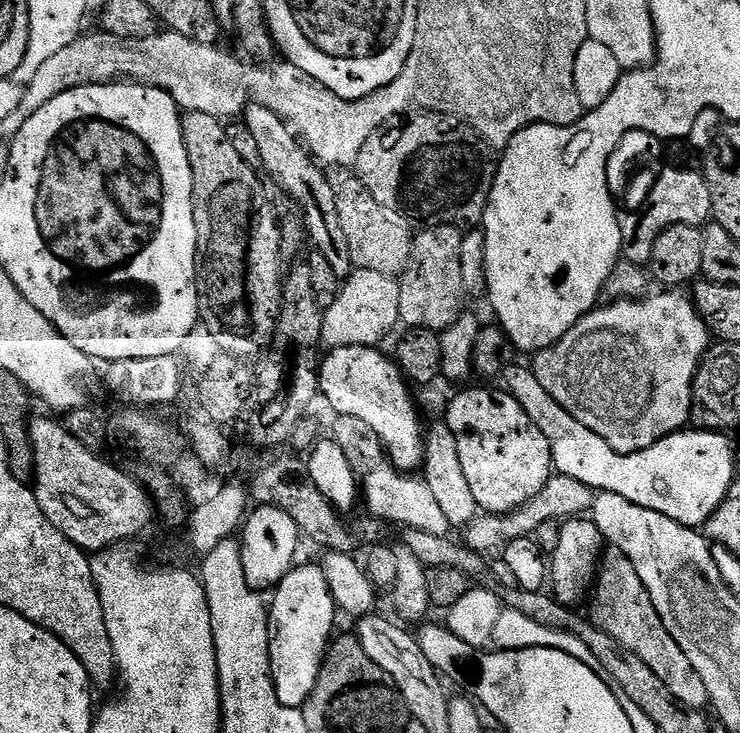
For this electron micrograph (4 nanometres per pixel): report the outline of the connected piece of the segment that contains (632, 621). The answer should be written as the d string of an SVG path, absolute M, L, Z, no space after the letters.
M608 546L603 549L596 574L594 591L590 596L592 613L590 619L596 627L600 628L614 642L618 642L630 654L638 654L658 678L662 678L662 683L666 685L666 690L674 694L674 698L679 704L686 708L704 710L709 707L710 701L706 682L698 678L698 670L690 666L690 658L682 654L682 646L670 638L670 630L658 618L658 610L654 610L654 602L650 602L650 594L646 594L646 586L642 586L642 578L638 578L638 570L634 570L634 562L622 554L622 550Z

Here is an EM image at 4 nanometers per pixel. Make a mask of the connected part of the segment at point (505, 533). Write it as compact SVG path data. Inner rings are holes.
M554 474L546 482L546 486L542 486L542 490L538 490L538 494L534 494L534 498L530 498L528 504L518 506L513 512L478 514L463 529L462 540L470 550L489 554L488 552L494 551L495 548L497 551L503 549L505 544L531 537L532 531L542 522L563 522L583 517L591 509L593 499L593 489L578 482L578 478Z

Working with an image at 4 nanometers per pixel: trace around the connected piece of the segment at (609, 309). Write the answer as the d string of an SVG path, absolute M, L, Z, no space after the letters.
M660 290L657 296L649 294L638 300L618 300L615 304L597 306L592 311L583 313L580 319L575 321L572 327L557 339L554 346L535 353L533 360L536 361L531 361L532 371L535 372L538 382L542 382L542 386L546 386L550 398L554 398L554 402L561 404L571 416L578 418L578 422L582 422L582 426L594 430L594 434L598 434L598 438L602 438L613 450L624 456L654 446L654 442L658 442L663 436L679 432L689 423L692 413L692 379L696 377L696 370L704 358L704 353L710 347L710 333L708 327L704 325L704 320L696 313L691 299L685 293L683 296L682 293L683 291L680 290Z

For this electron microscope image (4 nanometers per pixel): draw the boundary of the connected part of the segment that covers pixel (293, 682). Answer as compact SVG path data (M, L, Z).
M301 563L293 567L280 579L270 596L268 610L268 637L270 638L270 662L272 663L272 681L278 694L278 702L282 706L303 709L309 694L314 690L314 682L318 682L320 667L324 661L324 653L333 639L332 627L336 624L338 609L330 594L330 586L324 577L323 567Z

